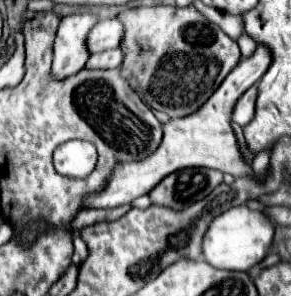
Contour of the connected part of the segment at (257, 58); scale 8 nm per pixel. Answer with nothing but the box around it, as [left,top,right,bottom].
[85,44,271,208]

